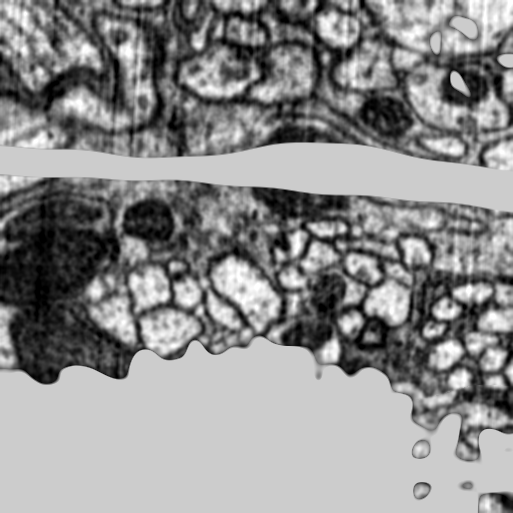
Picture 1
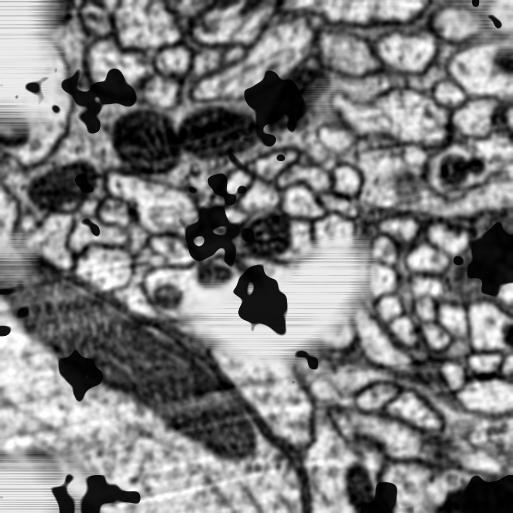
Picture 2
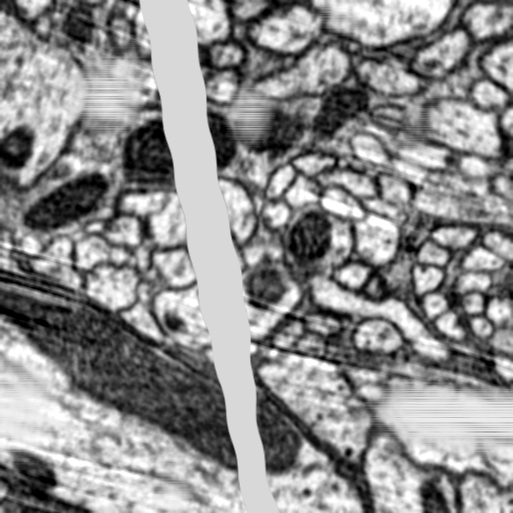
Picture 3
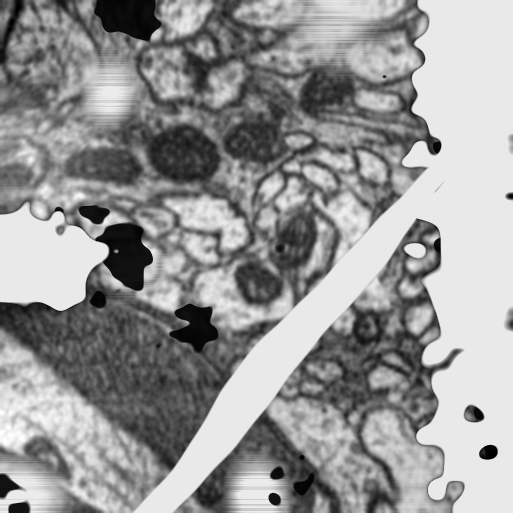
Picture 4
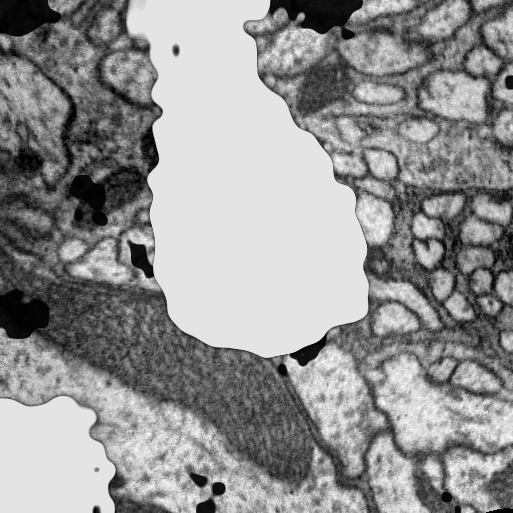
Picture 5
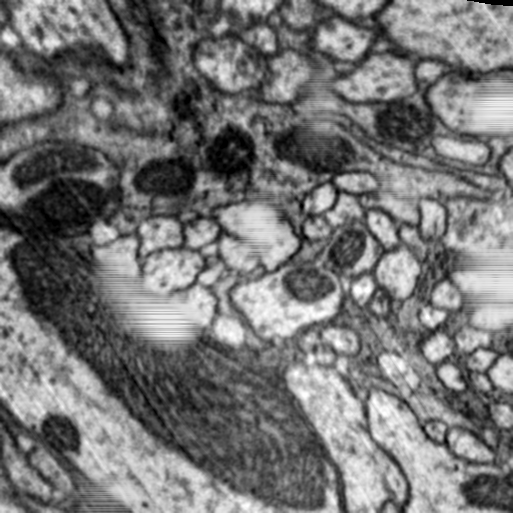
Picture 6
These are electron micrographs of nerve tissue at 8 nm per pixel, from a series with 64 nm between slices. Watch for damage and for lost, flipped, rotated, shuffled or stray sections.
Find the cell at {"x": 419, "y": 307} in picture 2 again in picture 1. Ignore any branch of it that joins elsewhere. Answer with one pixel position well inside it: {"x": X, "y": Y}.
{"x": 494, "y": 360}

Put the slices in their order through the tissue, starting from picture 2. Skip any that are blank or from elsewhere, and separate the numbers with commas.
2, 3, 5, 4, 6, 1

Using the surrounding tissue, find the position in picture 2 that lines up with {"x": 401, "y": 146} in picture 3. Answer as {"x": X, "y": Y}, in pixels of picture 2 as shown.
{"x": 363, "y": 130}

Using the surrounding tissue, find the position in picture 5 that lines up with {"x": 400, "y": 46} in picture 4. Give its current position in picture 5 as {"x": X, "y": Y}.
{"x": 414, "y": 39}

